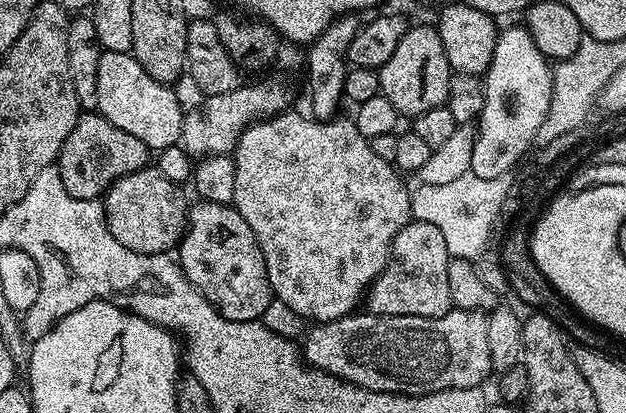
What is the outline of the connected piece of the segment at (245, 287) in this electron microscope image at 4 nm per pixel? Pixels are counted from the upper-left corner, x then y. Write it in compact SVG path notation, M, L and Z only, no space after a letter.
M197 200L189 208L188 224L180 238L179 253L178 264L189 286L198 290L226 319L258 321L274 305L274 294L258 239L254 239L250 223L246 223L232 205Z

